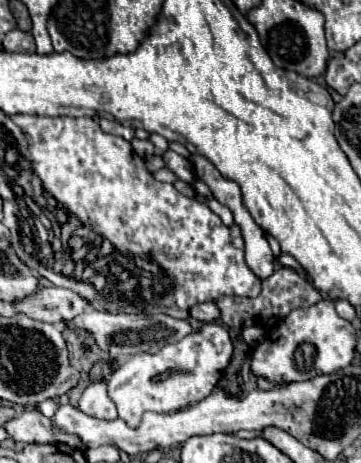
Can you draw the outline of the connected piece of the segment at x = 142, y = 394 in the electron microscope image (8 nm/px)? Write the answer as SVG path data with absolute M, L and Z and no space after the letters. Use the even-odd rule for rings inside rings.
M203 324L201 330L189 334L187 338L183 338L181 342L175 342L175 344L167 344L161 352L157 354L133 354L129 356L121 366L117 366L113 370L113 374L109 376L107 380L107 394L109 398L113 400L113 404L117 406L117 412L119 412L119 418L125 420L131 428L137 428L139 422L141 422L141 416L145 412L159 412L159 414L169 414L169 412L177 412L181 408L187 408L195 402L201 402L207 394L211 394L211 390L217 386L223 370L227 368L229 360L231 360L231 354L233 354L233 344L231 344L231 338L229 338L229 332L221 326L221 324ZM167 368L173 370L173 374L163 380L163 382L153 382L153 376L155 374L161 374L165 372Z

